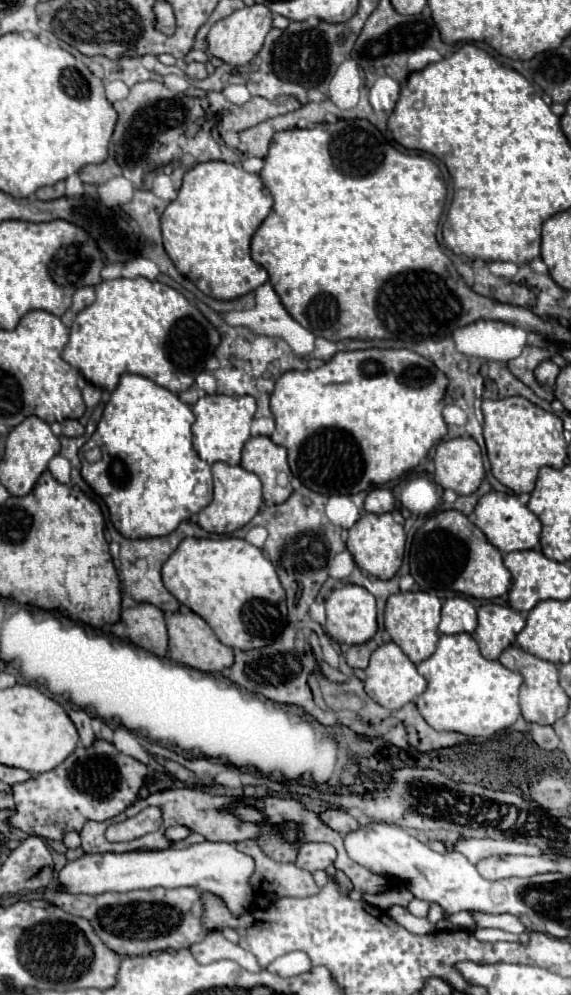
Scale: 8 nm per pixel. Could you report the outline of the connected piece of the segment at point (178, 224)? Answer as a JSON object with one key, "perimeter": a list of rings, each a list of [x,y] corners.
{"perimeter":[[[228,162],[196,164],[184,174],[178,198],[168,204],[160,218],[164,248],[178,272],[192,280],[204,294],[216,300],[236,300],[248,292],[254,292],[268,280],[268,272],[250,258],[250,240],[270,210],[272,196],[258,174],[250,174],[240,164]]]}

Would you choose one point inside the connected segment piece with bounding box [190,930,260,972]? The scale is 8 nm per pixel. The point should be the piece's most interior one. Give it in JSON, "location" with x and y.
{"location":[214,947]}

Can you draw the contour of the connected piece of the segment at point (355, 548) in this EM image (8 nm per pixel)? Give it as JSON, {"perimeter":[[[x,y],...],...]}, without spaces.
{"perimeter":[[[364,512],[362,518],[350,528],[346,540],[346,548],[352,554],[358,568],[382,580],[390,580],[396,576],[404,558],[404,544],[406,532],[398,522],[394,522],[392,514],[368,514],[368,512]]]}

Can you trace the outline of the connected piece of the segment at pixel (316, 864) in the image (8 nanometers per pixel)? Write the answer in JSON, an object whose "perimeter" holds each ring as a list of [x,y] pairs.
{"perimeter":[[[308,842],[300,848],[298,858],[296,858],[296,866],[310,870],[312,874],[316,870],[324,870],[328,866],[332,866],[336,858],[336,850],[330,844],[322,844],[322,842]]]}

